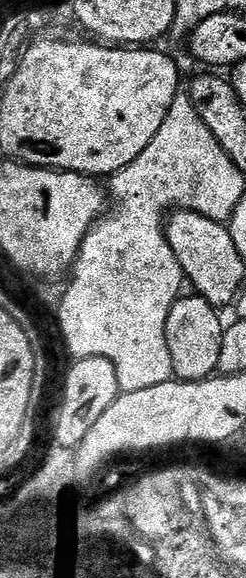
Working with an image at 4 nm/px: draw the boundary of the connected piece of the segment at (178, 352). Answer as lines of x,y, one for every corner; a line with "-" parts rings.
182,296
171,308
167,316
167,348
171,352
174,375
186,382
199,382
203,378
216,375
219,364
219,348
223,348
225,326
218,307
205,298

